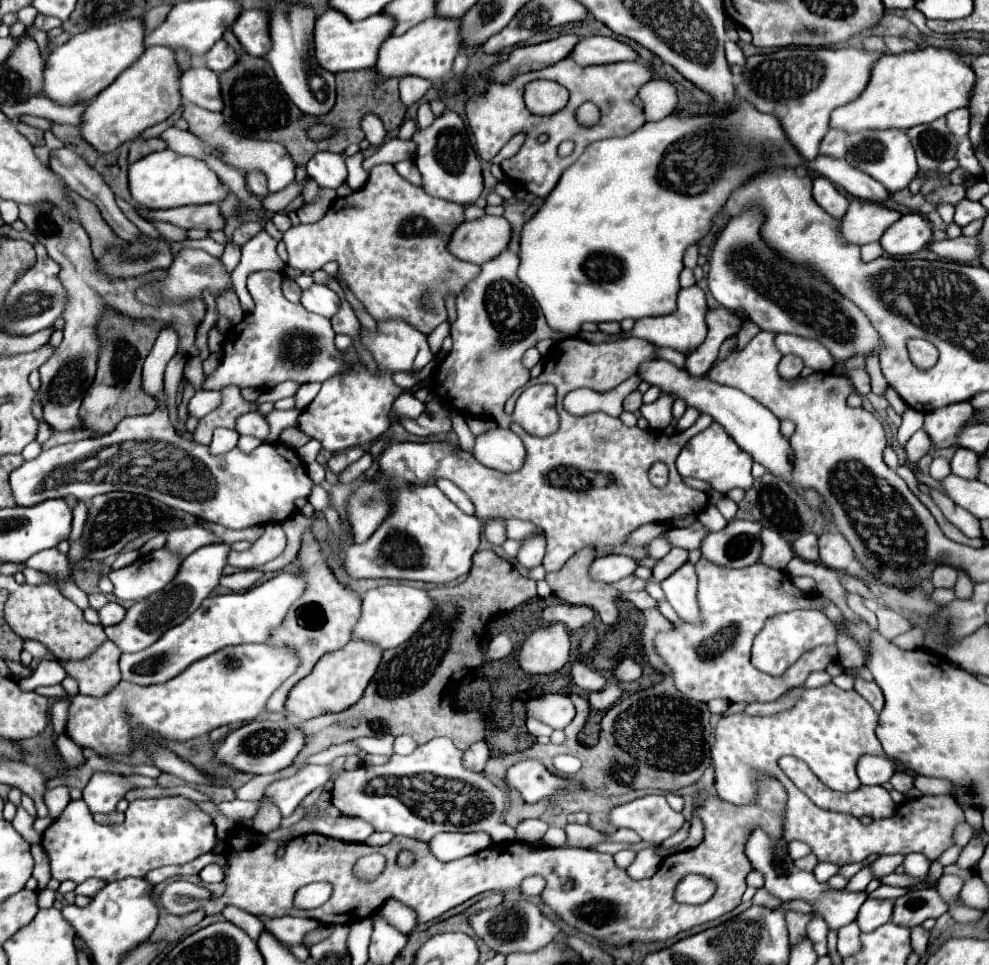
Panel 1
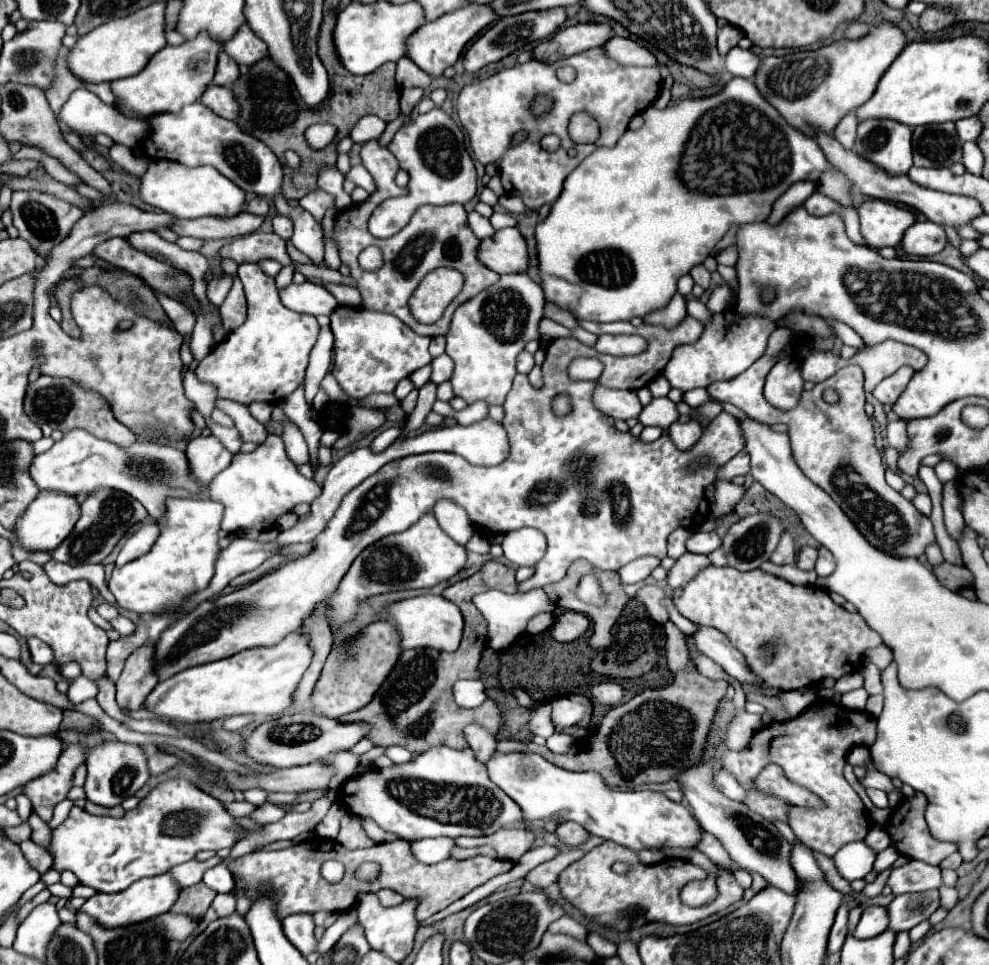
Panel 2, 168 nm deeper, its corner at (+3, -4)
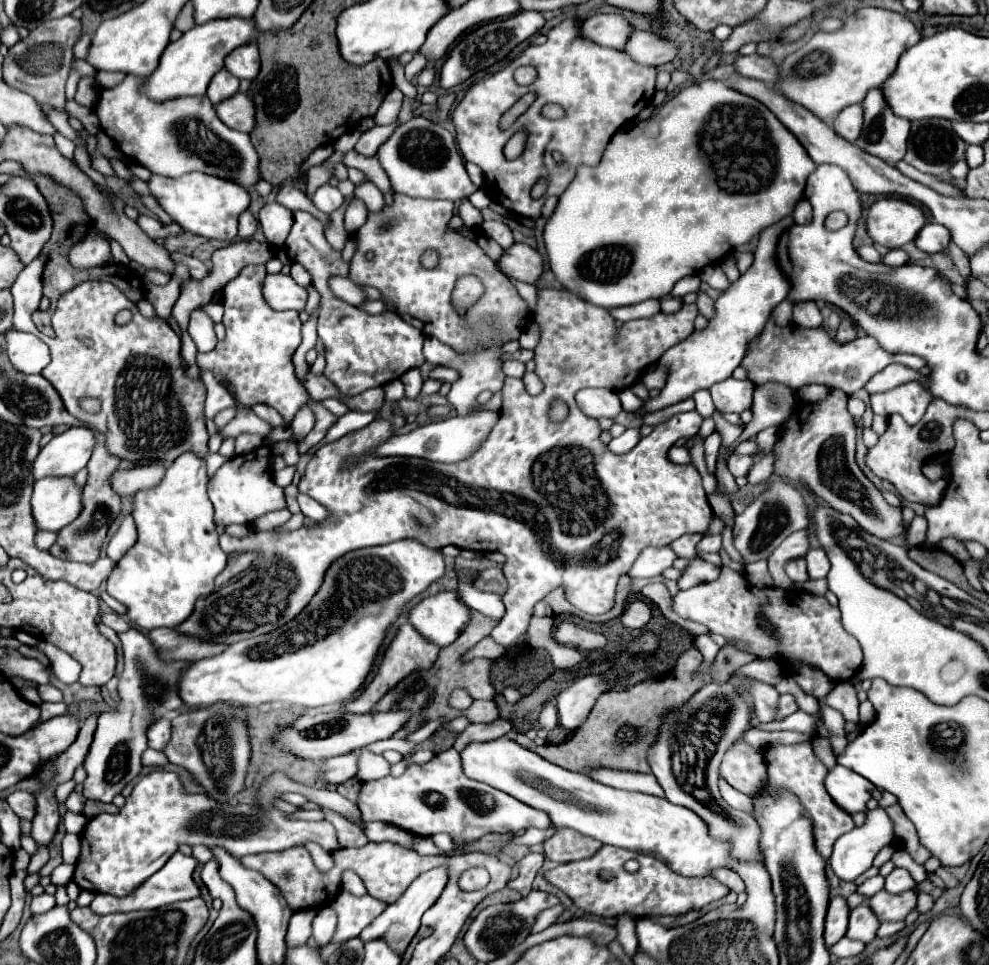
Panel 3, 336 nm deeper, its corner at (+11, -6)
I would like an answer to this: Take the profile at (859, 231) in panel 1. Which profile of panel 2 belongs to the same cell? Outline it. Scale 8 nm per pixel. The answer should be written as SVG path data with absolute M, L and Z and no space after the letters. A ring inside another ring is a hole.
M870 199L858 207L860 233L868 247L896 247L902 239L902 233L916 221L916 215L910 209L898 207L888 201Z

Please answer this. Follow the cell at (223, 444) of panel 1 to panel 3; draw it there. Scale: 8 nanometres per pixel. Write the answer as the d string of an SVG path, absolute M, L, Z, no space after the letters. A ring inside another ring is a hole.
M184 453L166 469L166 475L156 487L138 491L132 497L132 517L138 529L138 541L118 561L112 577L106 581L106 591L128 607L126 615L142 629L150 631L156 627L178 627L194 611L196 599L214 591L214 579L226 567L226 555L218 545L220 535L216 531L214 509L208 501L206 485L206 461L194 453Z

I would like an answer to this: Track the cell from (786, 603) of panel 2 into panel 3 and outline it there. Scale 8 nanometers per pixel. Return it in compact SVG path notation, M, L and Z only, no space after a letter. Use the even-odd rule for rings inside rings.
M722 567L718 581L700 583L692 589L678 591L678 595L674 597L674 609L684 619L704 623L710 629L710 633L722 633L728 639L736 639L740 643L740 645L736 645L738 649L756 653L756 657L772 657L772 659L778 659L786 665L792 665L792 663L816 665L834 681L850 681L858 673L858 669L862 667L860 643L856 641L856 637L852 637L850 633L844 631L842 621L840 621L840 609L832 607L826 597L818 597L818 595L812 595L806 591L790 593L790 591L776 589L776 587L758 589L758 587L752 587L744 575L738 575L736 571ZM760 615L766 615L770 619L770 625L774 627L772 633L766 633L764 629L758 627Z

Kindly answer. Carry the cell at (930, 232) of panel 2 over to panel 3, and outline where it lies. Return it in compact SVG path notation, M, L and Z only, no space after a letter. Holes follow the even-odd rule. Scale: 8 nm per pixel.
M928 223L916 237L916 245L918 249L926 251L926 253L940 253L948 247L952 235L944 225L938 223Z

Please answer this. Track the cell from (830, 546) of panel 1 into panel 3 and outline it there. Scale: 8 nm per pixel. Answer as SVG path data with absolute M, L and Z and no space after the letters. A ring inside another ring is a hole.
M810 549L804 559L808 563L808 575L810 575L810 579L822 579L822 577L828 575L830 561L828 561L824 549Z

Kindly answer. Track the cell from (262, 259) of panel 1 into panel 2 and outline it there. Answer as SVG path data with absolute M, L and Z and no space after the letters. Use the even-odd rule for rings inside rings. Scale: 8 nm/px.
M260 259L256 265L262 269L262 273L266 273L270 277L276 277L276 273L282 269L280 263L276 263L276 259Z

